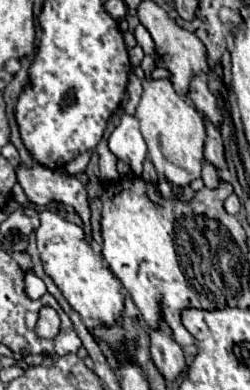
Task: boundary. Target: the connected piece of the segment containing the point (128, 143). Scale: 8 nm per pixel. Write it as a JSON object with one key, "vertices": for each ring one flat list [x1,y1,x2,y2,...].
{"vertices":[[123,115,119,127,109,137,109,149,121,161,125,161,131,171,141,177,143,161,147,159,147,145,139,131,139,121,131,115]]}

